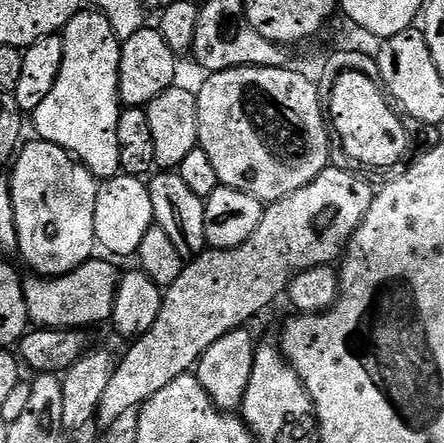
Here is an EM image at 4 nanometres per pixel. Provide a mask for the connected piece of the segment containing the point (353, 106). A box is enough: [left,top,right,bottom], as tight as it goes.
[329,71,411,168]

